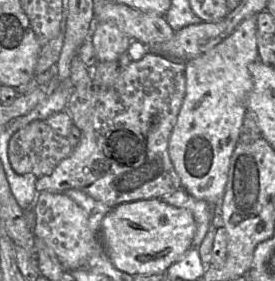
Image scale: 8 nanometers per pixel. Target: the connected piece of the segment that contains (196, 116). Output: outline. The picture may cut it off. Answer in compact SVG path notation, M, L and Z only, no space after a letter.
M256 16L244 19L224 40L200 56L185 63L186 91L169 139L168 152L173 166L181 179L182 188L197 199L216 206L216 226L213 225L199 247L202 262L211 265L213 244L217 227L223 227L221 208L225 194L230 160L236 145L247 108L249 94L253 87L248 66L258 60Z

